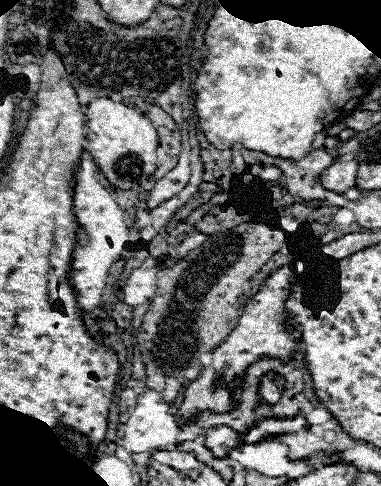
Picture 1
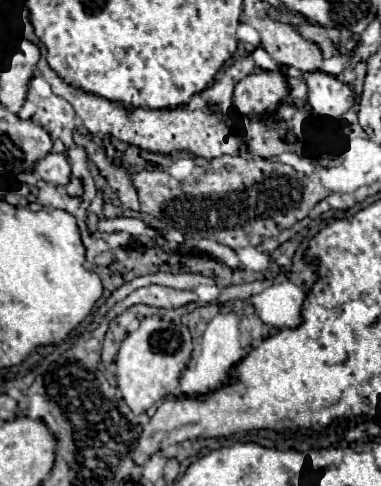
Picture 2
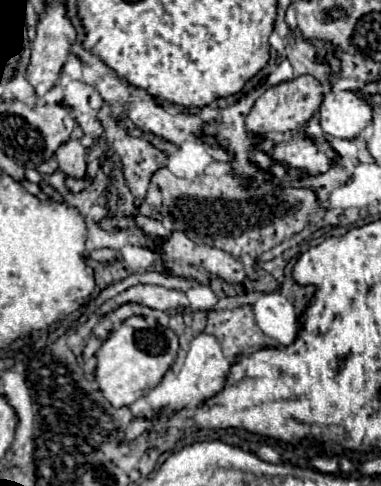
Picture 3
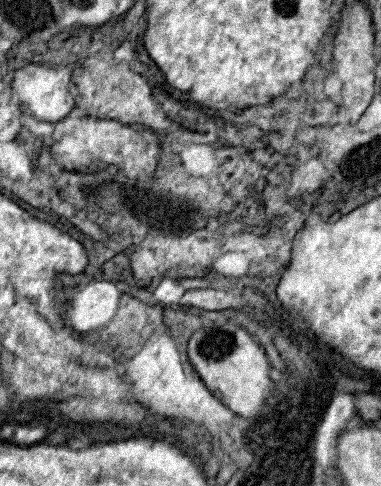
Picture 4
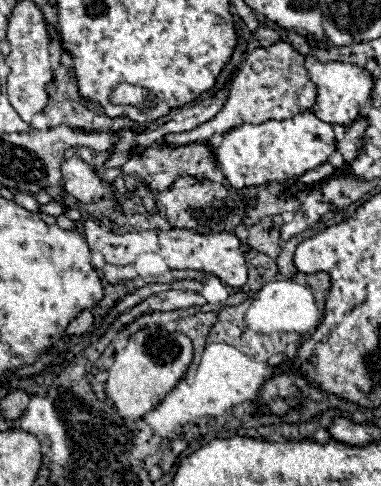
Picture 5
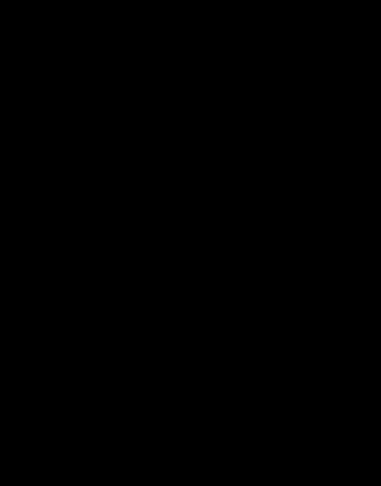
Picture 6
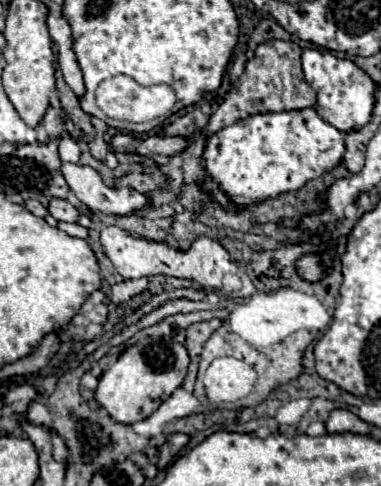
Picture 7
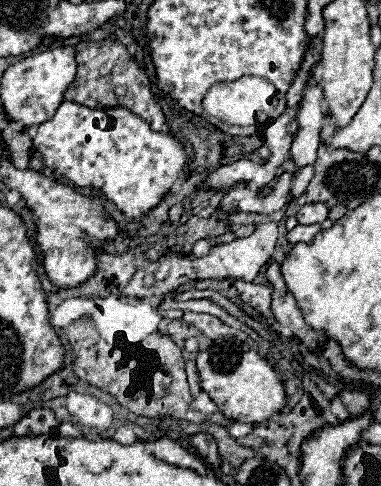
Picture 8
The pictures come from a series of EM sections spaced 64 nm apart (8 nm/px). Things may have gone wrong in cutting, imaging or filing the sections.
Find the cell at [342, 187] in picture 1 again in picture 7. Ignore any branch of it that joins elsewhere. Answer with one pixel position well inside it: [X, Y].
[88, 187]

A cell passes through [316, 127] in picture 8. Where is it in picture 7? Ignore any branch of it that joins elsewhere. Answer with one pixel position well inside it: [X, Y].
[69, 150]

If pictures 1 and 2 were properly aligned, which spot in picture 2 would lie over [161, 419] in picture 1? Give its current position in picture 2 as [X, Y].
[348, 160]

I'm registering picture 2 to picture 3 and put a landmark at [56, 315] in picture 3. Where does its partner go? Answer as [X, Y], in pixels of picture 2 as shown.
[69, 325]

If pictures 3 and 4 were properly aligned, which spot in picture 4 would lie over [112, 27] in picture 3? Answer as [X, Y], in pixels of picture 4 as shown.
[302, 41]

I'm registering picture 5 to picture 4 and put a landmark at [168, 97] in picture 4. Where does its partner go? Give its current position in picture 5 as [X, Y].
[212, 97]

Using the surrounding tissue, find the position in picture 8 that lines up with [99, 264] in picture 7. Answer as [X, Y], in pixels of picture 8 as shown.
[284, 264]

